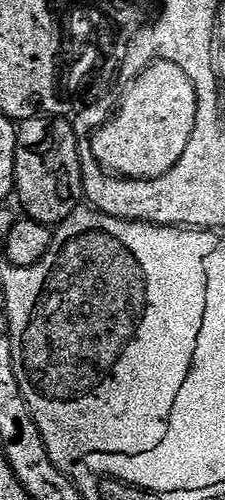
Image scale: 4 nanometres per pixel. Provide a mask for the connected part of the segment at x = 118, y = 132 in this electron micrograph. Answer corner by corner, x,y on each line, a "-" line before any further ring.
161,60
153,64
134,82
131,90
124,95
119,113
96,135
96,157
106,167
113,169
114,175
134,180
162,178
179,165
186,152
187,144
193,143
199,125
197,111
198,90
195,84
181,74
181,65
176,60

